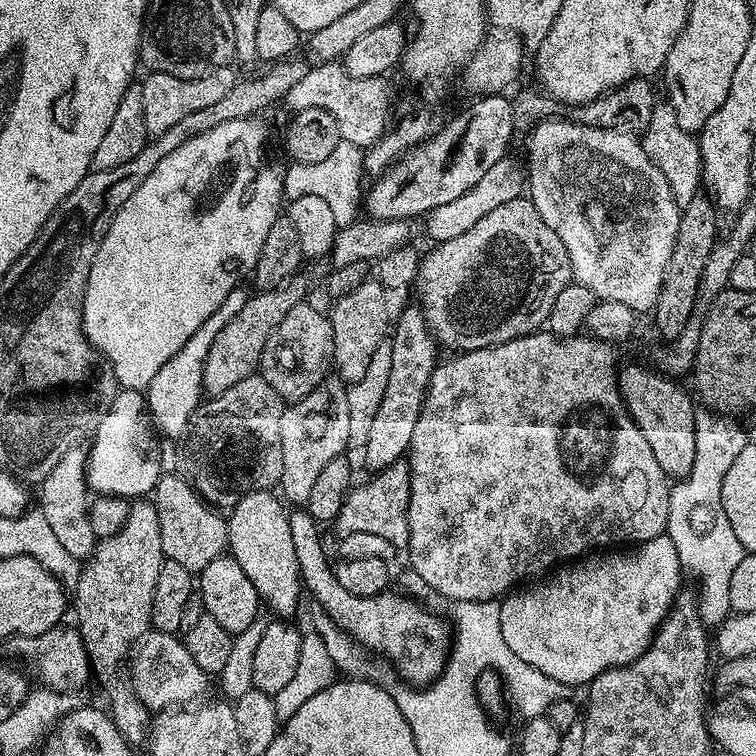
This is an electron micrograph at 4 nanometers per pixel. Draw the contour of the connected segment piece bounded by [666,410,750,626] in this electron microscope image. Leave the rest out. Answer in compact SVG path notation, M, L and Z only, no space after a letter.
M711 410L697 411L694 418L694 466L690 466L688 477L677 479L671 485L668 493L666 534L670 542L674 542L674 550L678 550L681 569L700 579L696 601L698 614L706 626L719 626L732 612L730 578L745 555L742 542L734 538L730 518L726 518L718 498L718 478L730 470L730 462L734 462L734 458L738 458L738 454L750 444L747 431L728 419L732 418Z

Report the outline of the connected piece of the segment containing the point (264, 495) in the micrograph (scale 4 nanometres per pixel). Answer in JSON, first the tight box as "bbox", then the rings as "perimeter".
{"bbox":[226,491,302,618],"perimeter":[[[266,491],[246,494],[237,504],[232,505],[226,516],[228,552],[238,562],[238,566],[242,566],[242,570],[246,570],[246,578],[250,578],[250,582],[254,582],[254,590],[260,595],[263,607],[265,609],[273,608],[280,615],[277,617],[280,618],[292,618],[296,607],[300,604],[300,596],[302,597],[300,567],[298,557],[294,555],[294,541],[290,535],[288,514],[289,509],[282,503],[281,497],[271,491]]]}

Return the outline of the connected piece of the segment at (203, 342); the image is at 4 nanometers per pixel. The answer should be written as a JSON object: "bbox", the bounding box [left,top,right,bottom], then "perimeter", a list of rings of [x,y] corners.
{"bbox":[146,286,246,437],"perimeter":[[[237,286],[228,295],[226,302],[222,302],[222,306],[218,306],[218,310],[214,310],[214,314],[210,314],[210,318],[206,318],[206,322],[202,322],[202,326],[198,326],[198,330],[194,330],[194,334],[190,334],[186,346],[182,346],[182,350],[178,350],[178,354],[174,354],[174,358],[167,360],[162,366],[162,370],[158,370],[158,374],[154,374],[154,378],[146,389],[146,399],[148,414],[152,418],[155,431],[161,437],[163,437],[162,435],[181,435],[181,437],[185,435],[190,418],[196,413],[196,407],[202,402],[204,392],[202,370],[206,362],[206,354],[210,354],[210,346],[214,346],[214,338],[218,338],[222,326],[226,326],[226,322],[230,322],[230,318],[234,318],[234,314],[238,314],[238,310],[242,310],[245,299],[246,292],[243,292],[243,287]]]}

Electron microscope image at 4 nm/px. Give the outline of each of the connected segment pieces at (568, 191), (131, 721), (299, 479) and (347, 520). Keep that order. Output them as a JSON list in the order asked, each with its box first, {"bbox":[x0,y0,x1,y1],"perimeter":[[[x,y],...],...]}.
[{"bbox":[526,118,682,314],"perimeter":[[[544,118],[527,136],[526,192],[543,221],[562,240],[575,283],[586,286],[597,300],[623,302],[638,314],[644,314],[647,308],[655,309],[670,256],[674,254],[682,211],[670,190],[670,182],[666,182],[666,174],[650,162],[643,143],[637,137],[635,140],[628,130]]]},{"bbox":[74,502,164,746],"perimeter":[[[136,502],[129,507],[124,525],[112,536],[101,539],[94,548],[92,555],[83,561],[78,584],[74,589],[76,595],[76,616],[80,619],[78,631],[88,651],[88,662],[91,671],[112,691],[112,701],[106,704],[114,726],[126,738],[129,744],[140,746],[150,736],[150,709],[137,699],[127,683],[116,677],[120,663],[129,659],[130,653],[139,641],[148,635],[152,628],[152,603],[154,602],[154,586],[158,586],[158,570],[164,565],[162,550],[162,530],[158,530],[158,514],[151,502]]]},{"bbox":[278,374,350,505],"perimeter":[[[329,374],[322,383],[314,386],[314,390],[310,390],[310,394],[306,394],[306,398],[289,403],[285,407],[282,414],[284,473],[278,485],[278,492],[289,505],[307,505],[310,490],[319,472],[329,462],[334,462],[334,458],[345,455],[350,433],[347,392],[344,381],[335,374]]]},{"bbox":[334,458,410,550],"perimeter":[[[401,458],[375,473],[365,484],[357,483],[342,502],[342,510],[334,521],[337,537],[346,534],[375,534],[386,538],[397,550],[408,542],[408,507],[410,506],[410,470],[407,459]]]}]

